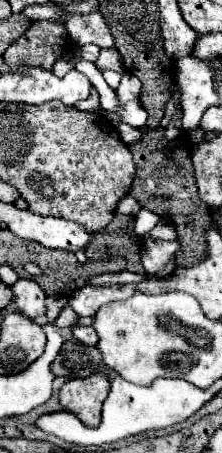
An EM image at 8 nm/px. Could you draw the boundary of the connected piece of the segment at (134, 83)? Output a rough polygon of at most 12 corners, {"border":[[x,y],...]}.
{"border":[[123,74],[117,88],[121,104],[139,98],[141,82],[131,74]]}

